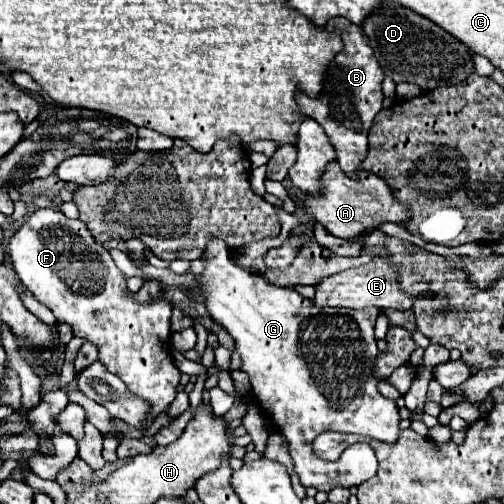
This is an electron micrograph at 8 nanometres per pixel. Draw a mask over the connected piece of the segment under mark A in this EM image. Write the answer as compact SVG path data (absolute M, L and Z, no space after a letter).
M330 163L322 177L324 193L302 197L300 205L310 215L314 215L314 219L322 223L332 235L340 239L360 239L384 223L402 223L406 221L406 217L410 217L410 213L406 213L406 209L402 209L402 205L394 201L394 195L390 193L382 177L368 173L368 171L360 171L358 177L360 179L350 179L338 167L338 163Z

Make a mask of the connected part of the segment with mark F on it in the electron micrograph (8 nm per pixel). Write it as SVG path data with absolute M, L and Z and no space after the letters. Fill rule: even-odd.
M56 209L32 211L26 217L24 227L16 231L14 237L10 239L8 249L10 249L10 259L14 263L14 269L20 281L34 293L34 297L40 303L44 303L54 313L56 323L70 325L76 337L82 337L88 343L96 345L98 361L102 361L102 365L106 365L110 373L118 375L132 393L150 401L152 410L149 411L146 423L142 427L136 429L120 419L112 418L112 433L103 436L104 439L118 439L118 433L122 438L141 439L144 431L152 425L154 419L174 401L176 387L180 383L180 371L174 365L172 349L170 349L172 305L166 301L154 301L150 305L136 303L128 293L124 273L114 265L108 249L104 249L102 245L94 241L88 227L82 225L80 219L68 219L62 211L56 211Z

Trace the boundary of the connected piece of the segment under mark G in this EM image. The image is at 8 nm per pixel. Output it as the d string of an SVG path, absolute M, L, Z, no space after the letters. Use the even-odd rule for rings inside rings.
M212 239L204 251L208 265L200 279L198 293L206 297L206 307L216 323L220 323L236 341L236 351L242 355L242 371L250 375L252 393L258 399L260 409L272 417L276 427L282 429L290 443L290 455L294 459L296 473L304 487L316 487L318 491L332 491L336 487L358 487L362 481L370 479L376 469L366 463L340 463L322 461L312 451L312 441L322 431L340 431L370 435L384 443L394 443L400 437L400 415L394 401L382 397L376 389L378 381L372 377L372 363L378 355L374 321L378 309L338 309L328 307L328 313L320 311L312 301L304 299L294 289L282 289L266 283L260 275L254 275L234 263L226 243L222 239Z

